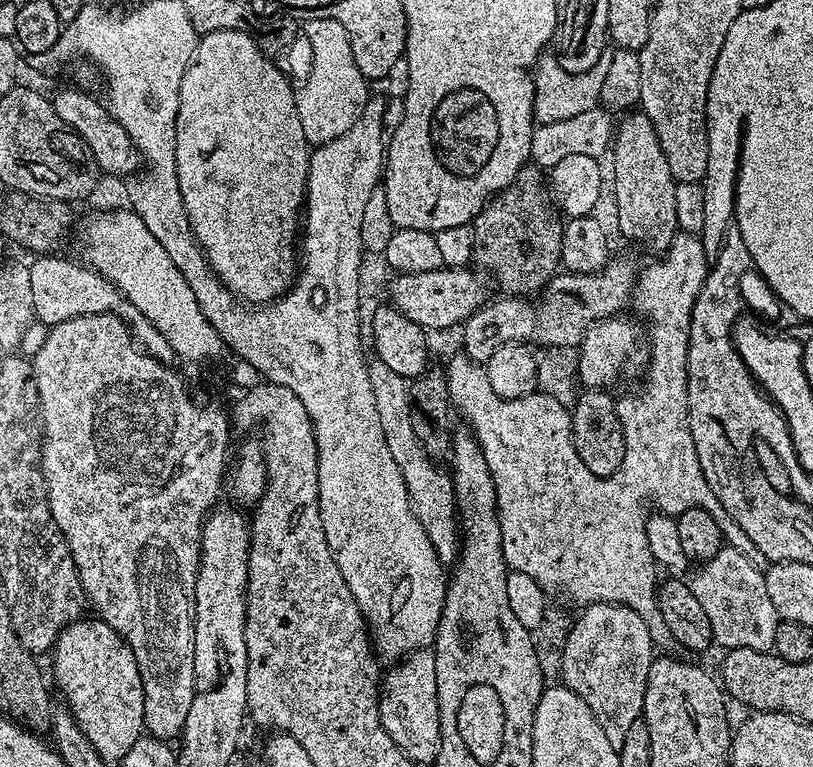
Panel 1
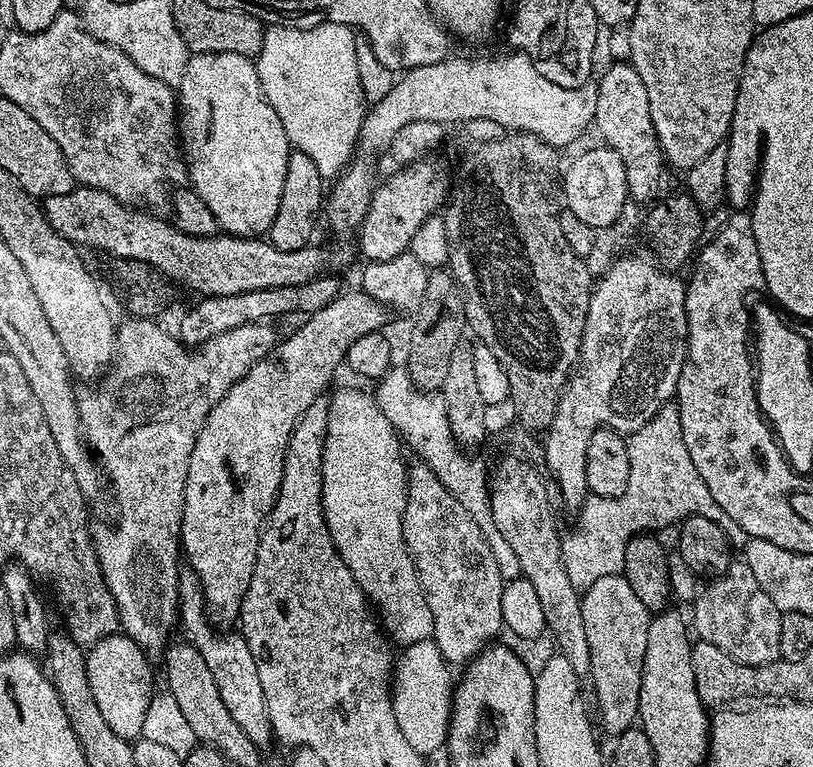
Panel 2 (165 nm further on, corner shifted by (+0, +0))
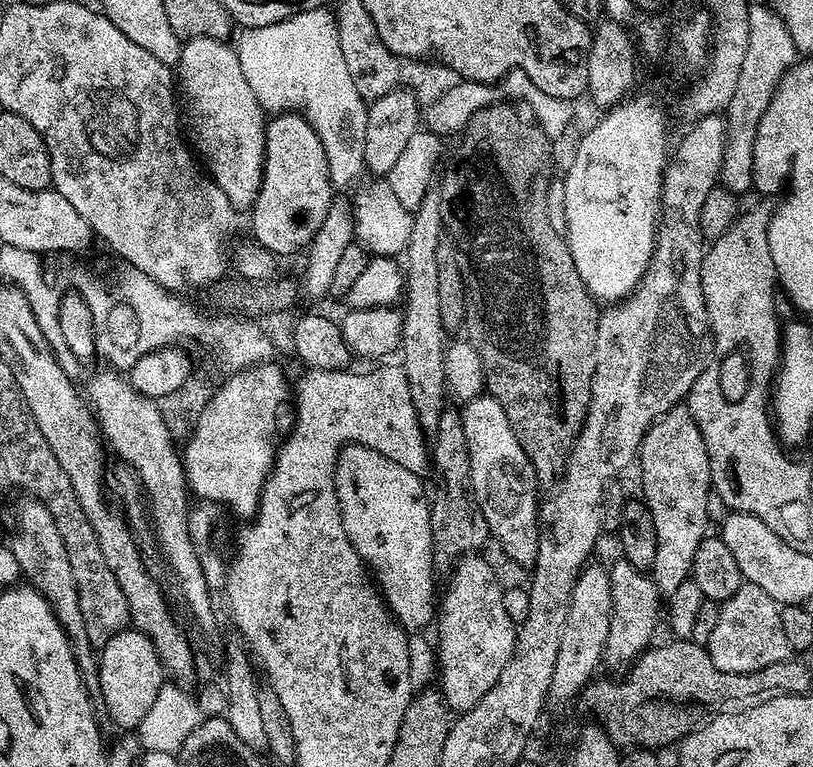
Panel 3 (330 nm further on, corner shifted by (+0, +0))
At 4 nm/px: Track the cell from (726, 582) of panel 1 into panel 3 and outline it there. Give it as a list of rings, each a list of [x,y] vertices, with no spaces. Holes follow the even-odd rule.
[[[745,582],[730,598],[719,605],[716,625],[706,639],[706,647],[714,666],[723,672],[757,672],[774,662],[788,659],[790,649],[782,631],[781,605],[766,590]]]

